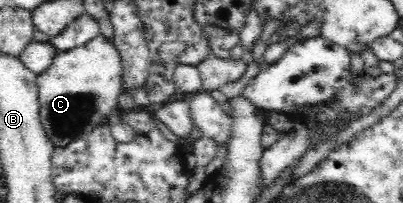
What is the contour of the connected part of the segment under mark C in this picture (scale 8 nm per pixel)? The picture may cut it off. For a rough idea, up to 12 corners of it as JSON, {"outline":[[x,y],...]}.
{"outline":[[99,35],[37,73],[54,148],[117,110],[121,58]]}

